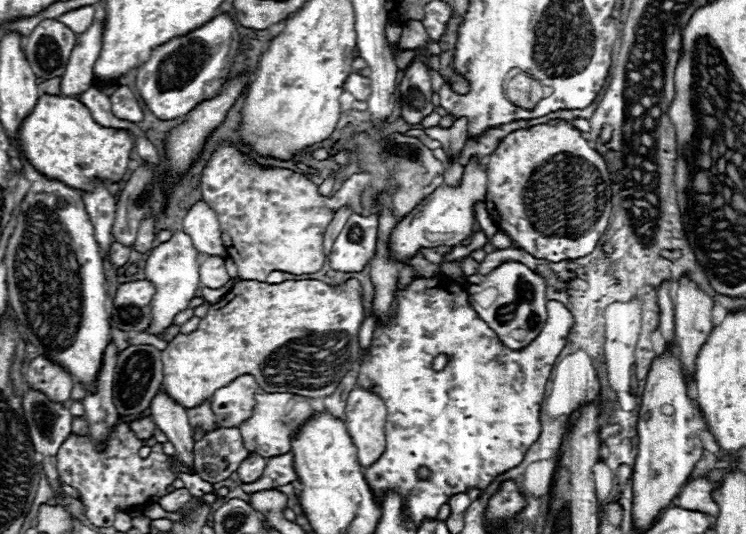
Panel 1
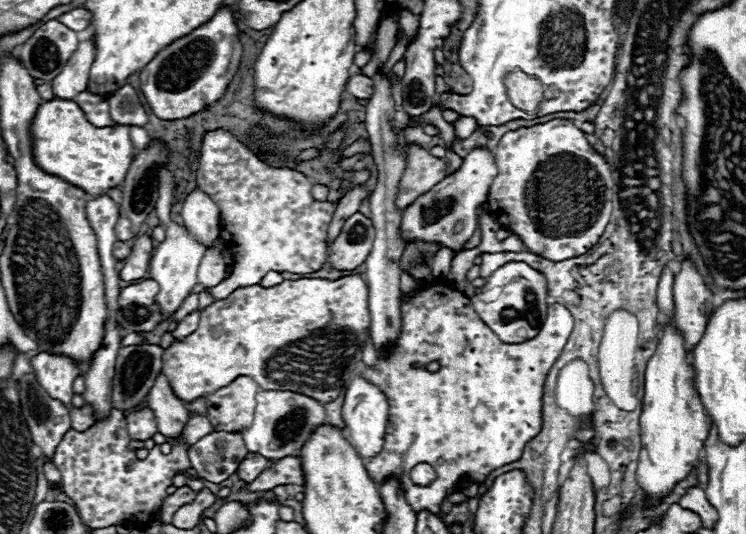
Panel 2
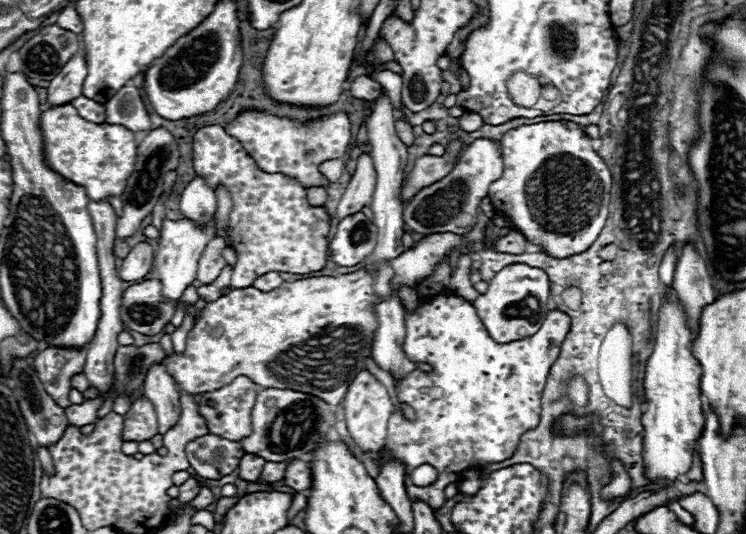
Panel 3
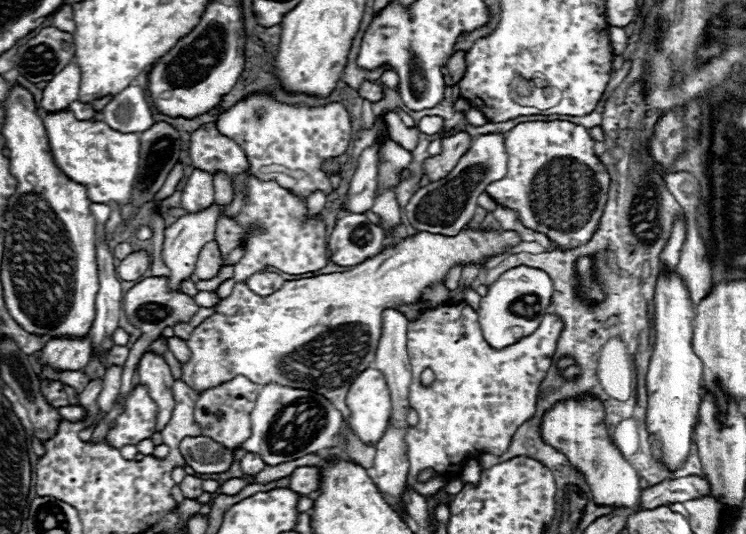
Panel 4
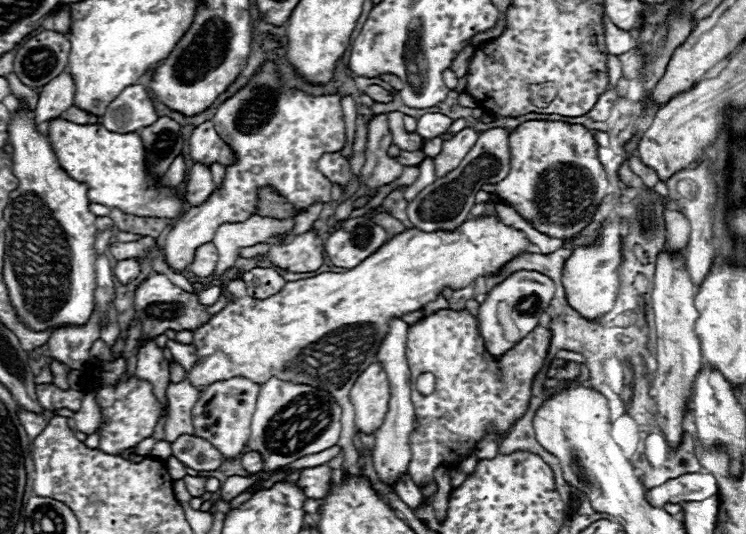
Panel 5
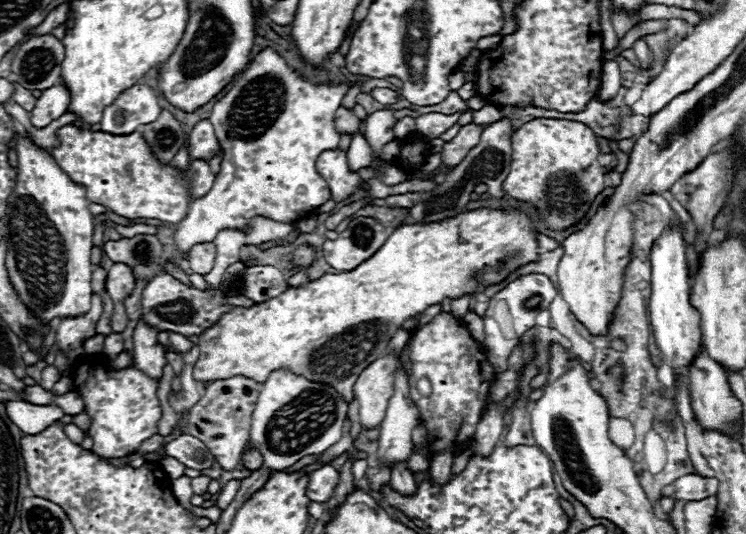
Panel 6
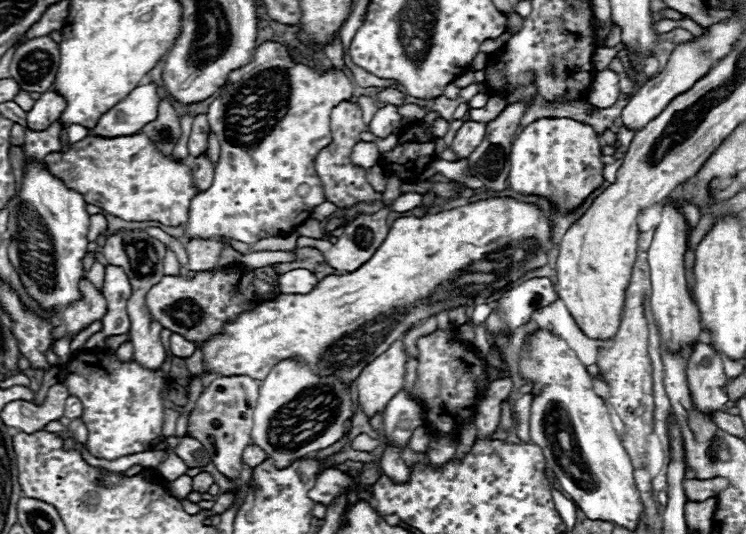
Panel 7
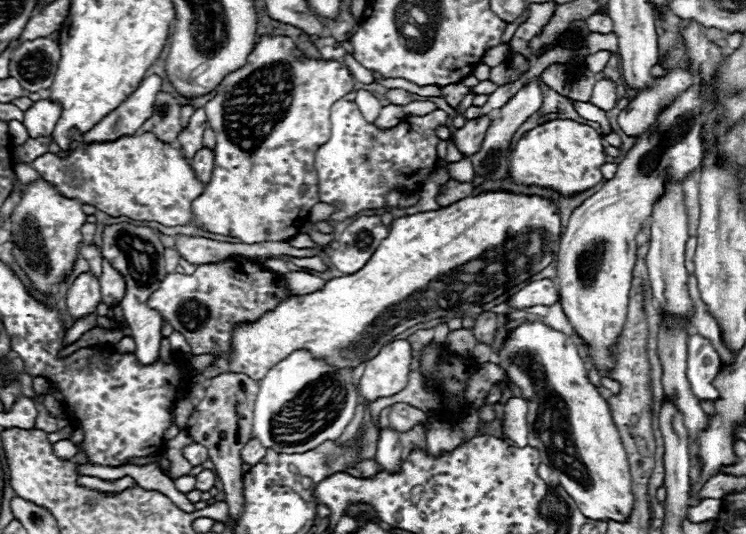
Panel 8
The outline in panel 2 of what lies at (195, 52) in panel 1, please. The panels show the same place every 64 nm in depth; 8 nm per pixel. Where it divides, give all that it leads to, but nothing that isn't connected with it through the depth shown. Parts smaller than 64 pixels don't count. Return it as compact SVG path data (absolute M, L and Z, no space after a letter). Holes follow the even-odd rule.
M224 6L218 8L208 22L160 50L160 54L140 72L140 90L150 110L162 120L180 120L206 110L220 100L238 70L230 66L234 34L238 34L238 26L232 8Z

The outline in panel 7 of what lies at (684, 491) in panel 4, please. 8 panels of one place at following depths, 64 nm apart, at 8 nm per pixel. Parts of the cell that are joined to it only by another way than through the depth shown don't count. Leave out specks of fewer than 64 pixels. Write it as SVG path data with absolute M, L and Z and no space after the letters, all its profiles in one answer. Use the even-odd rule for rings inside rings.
M720 476L710 478L710 480L686 480L684 482L684 490L686 490L688 498L696 500L696 502L716 498L726 486L728 486L728 480L720 478Z

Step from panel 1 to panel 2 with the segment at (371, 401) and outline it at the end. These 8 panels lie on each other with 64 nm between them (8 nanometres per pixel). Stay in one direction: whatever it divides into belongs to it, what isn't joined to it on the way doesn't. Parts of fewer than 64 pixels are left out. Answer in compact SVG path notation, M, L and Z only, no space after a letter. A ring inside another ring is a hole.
M356 376L346 394L344 394L344 408L342 408L342 416L344 416L344 422L346 422L346 436L348 436L348 442L358 450L358 454L364 458L364 456L370 456L374 458L376 454L380 454L382 450L382 444L384 444L384 434L386 434L386 422L388 422L388 412L390 412L390 404L388 404L388 398L384 396L384 392L370 384L366 378L362 376Z

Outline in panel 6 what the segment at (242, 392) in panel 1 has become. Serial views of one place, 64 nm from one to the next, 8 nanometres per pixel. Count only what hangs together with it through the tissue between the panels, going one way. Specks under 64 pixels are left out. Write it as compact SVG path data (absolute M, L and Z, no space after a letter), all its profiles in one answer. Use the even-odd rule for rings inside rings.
M246 376L214 380L210 386L206 386L202 398L190 410L190 424L186 434L200 438L208 446L214 460L224 470L234 470L240 464L244 450L248 448L252 412L254 412L260 388L262 388L260 382Z

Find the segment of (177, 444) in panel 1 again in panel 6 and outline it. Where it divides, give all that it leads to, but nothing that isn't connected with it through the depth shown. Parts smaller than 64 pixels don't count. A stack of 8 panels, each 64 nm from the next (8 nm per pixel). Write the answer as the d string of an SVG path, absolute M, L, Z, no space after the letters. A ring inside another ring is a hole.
M144 320L134 328L134 366L152 378L162 378L162 368L166 366L164 346L158 344L158 330L148 326Z

